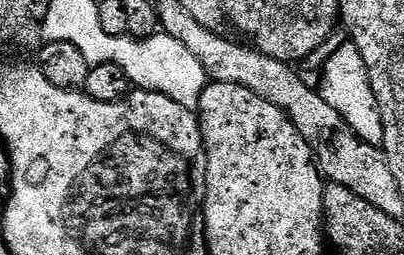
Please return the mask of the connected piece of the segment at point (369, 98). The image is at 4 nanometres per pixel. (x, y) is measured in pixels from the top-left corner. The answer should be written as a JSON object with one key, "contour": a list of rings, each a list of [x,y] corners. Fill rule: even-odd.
{"contour":[[[347,41],[343,47],[338,47],[330,55],[326,68],[322,71],[322,85],[320,92],[324,101],[332,105],[347,126],[362,140],[363,143],[373,145],[382,142],[382,119],[383,112],[376,94],[375,84],[372,82],[372,72],[365,56],[358,48],[358,44]]]}

